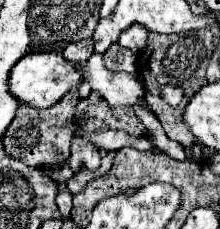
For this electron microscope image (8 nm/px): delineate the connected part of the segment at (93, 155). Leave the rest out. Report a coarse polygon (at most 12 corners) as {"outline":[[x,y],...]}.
{"outline":[[72,138],[72,172],[96,170],[100,152],[84,138]]}

